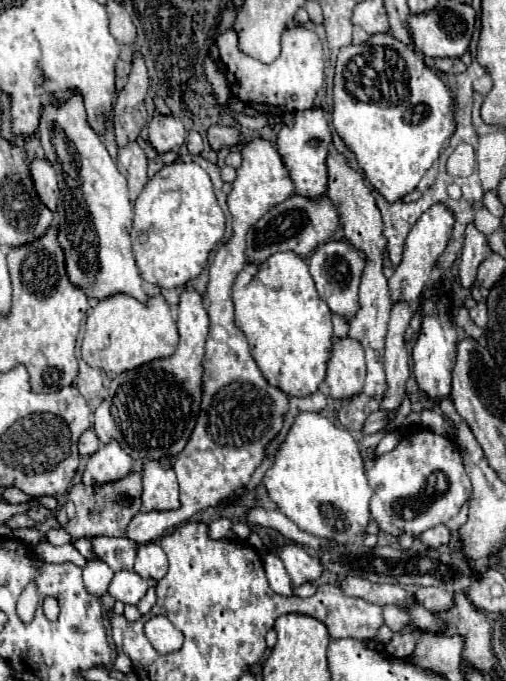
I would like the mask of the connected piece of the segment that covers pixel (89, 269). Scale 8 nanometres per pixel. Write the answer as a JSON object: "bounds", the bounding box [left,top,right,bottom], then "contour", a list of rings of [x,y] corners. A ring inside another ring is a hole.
{"bounds":[39,91,147,299],"contour":[[[73,91],[71,97],[61,105],[41,105],[39,139],[45,157],[55,167],[59,179],[61,193],[55,221],[59,225],[59,243],[67,255],[67,273],[71,283],[83,287],[83,291],[93,299],[105,299],[113,293],[127,293],[135,299],[147,299],[131,253],[129,231],[133,207],[129,203],[127,181],[117,171],[115,161],[109,157],[101,135],[87,123],[83,97],[77,91]],[[55,131],[63,131],[67,143],[73,147],[73,165],[63,165],[59,161],[53,147]]]}

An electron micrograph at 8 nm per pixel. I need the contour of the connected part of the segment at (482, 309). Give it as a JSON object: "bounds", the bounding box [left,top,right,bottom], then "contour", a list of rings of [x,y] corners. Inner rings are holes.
{"bounds":[469,303,487,329],"contour":[[[477,303],[473,309],[469,309],[469,315],[471,315],[471,319],[477,327],[483,329],[487,325],[487,307],[485,307],[485,303]]]}

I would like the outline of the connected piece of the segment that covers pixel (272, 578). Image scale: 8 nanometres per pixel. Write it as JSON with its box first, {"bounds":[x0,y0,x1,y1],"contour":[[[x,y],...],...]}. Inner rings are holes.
{"bounds":[265,555,293,595],"contour":[[[277,555],[265,557],[265,573],[271,583],[271,589],[279,595],[293,595],[289,573],[285,573],[283,561]]]}

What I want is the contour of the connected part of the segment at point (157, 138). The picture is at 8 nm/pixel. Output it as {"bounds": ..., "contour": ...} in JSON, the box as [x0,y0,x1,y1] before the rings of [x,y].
{"bounds":[149,113,187,153],"contour":[[[155,113],[149,123],[149,143],[157,153],[179,149],[185,143],[185,135],[187,131],[177,117]]]}

